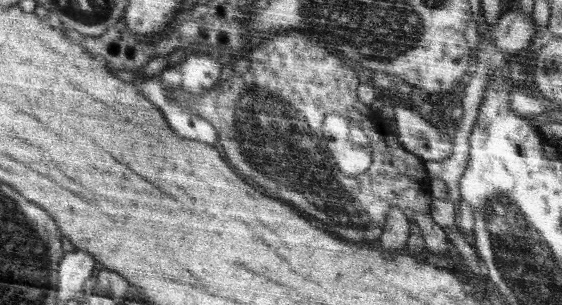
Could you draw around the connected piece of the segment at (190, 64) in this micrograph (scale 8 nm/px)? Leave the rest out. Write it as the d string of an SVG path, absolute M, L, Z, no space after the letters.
M189 55L181 63L181 89L193 95L203 95L205 88L215 87L221 60L214 60L211 56Z

